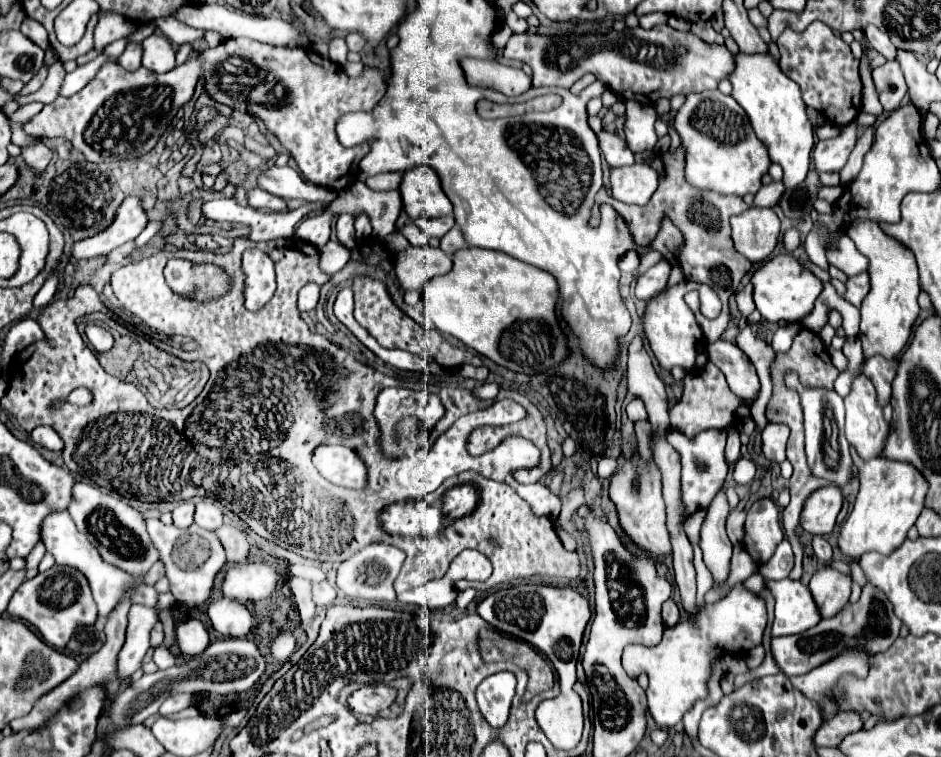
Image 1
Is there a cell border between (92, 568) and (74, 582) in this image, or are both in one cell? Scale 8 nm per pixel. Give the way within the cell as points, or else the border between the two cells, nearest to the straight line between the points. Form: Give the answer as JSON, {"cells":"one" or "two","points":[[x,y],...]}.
{"cells":"two","points":[[56,564],[75,567],[86,576],[99,615]]}

